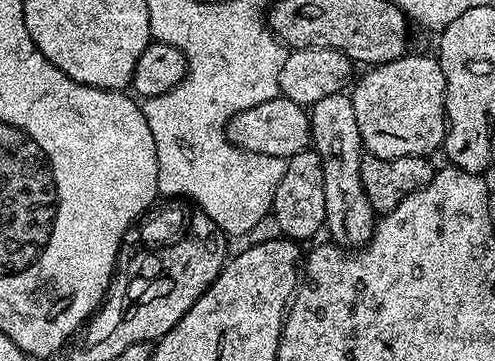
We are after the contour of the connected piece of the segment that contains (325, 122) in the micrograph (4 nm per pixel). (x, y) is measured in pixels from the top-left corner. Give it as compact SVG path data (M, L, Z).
M347 93L331 94L310 107L310 142L322 160L326 184L326 234L333 243L342 244L342 236L350 236L348 213L352 210L352 202L361 201L364 193L360 161L366 153L358 132L358 116L354 116L354 104Z

